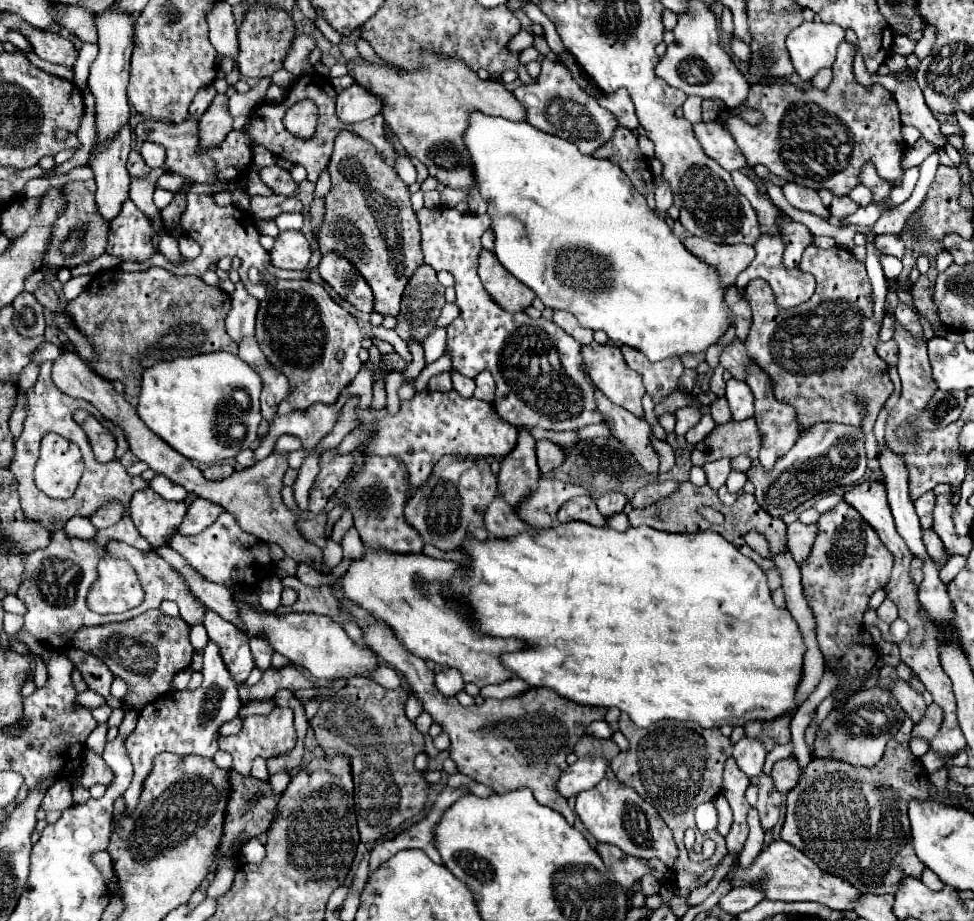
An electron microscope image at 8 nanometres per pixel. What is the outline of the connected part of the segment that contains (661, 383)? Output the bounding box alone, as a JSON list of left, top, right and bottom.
[620,345,684,401]

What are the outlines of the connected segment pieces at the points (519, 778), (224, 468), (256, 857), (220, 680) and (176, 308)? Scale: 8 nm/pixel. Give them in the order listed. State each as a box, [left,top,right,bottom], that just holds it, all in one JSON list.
[[332,583,604,825],[202,463,234,481],[242,837,264,863],[124,641,242,813],[66,267,238,395]]

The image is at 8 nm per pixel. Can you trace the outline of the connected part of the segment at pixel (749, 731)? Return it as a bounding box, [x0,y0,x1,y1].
[744,717,790,751]

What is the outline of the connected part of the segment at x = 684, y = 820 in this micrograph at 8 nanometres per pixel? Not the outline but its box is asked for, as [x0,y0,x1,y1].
[610,713,732,877]

